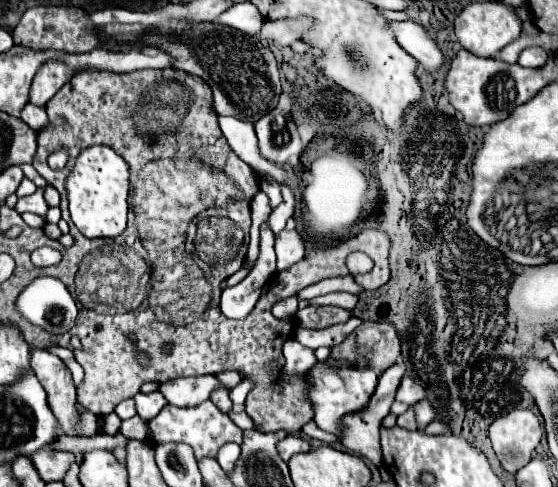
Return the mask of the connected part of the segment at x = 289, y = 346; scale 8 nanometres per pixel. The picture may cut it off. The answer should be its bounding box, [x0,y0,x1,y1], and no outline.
[280,338,316,386]

